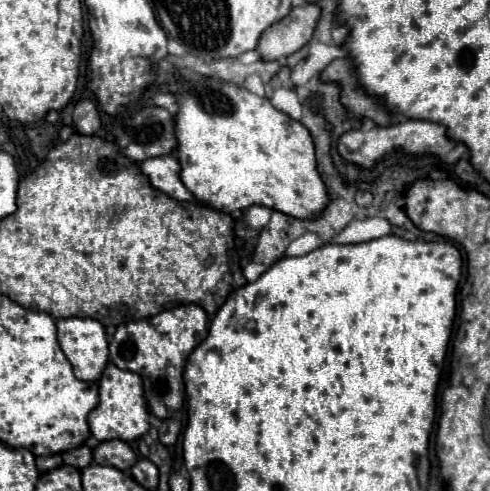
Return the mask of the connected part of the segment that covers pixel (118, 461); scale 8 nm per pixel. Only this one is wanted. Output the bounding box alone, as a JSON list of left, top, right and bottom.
[93,439,137,471]

